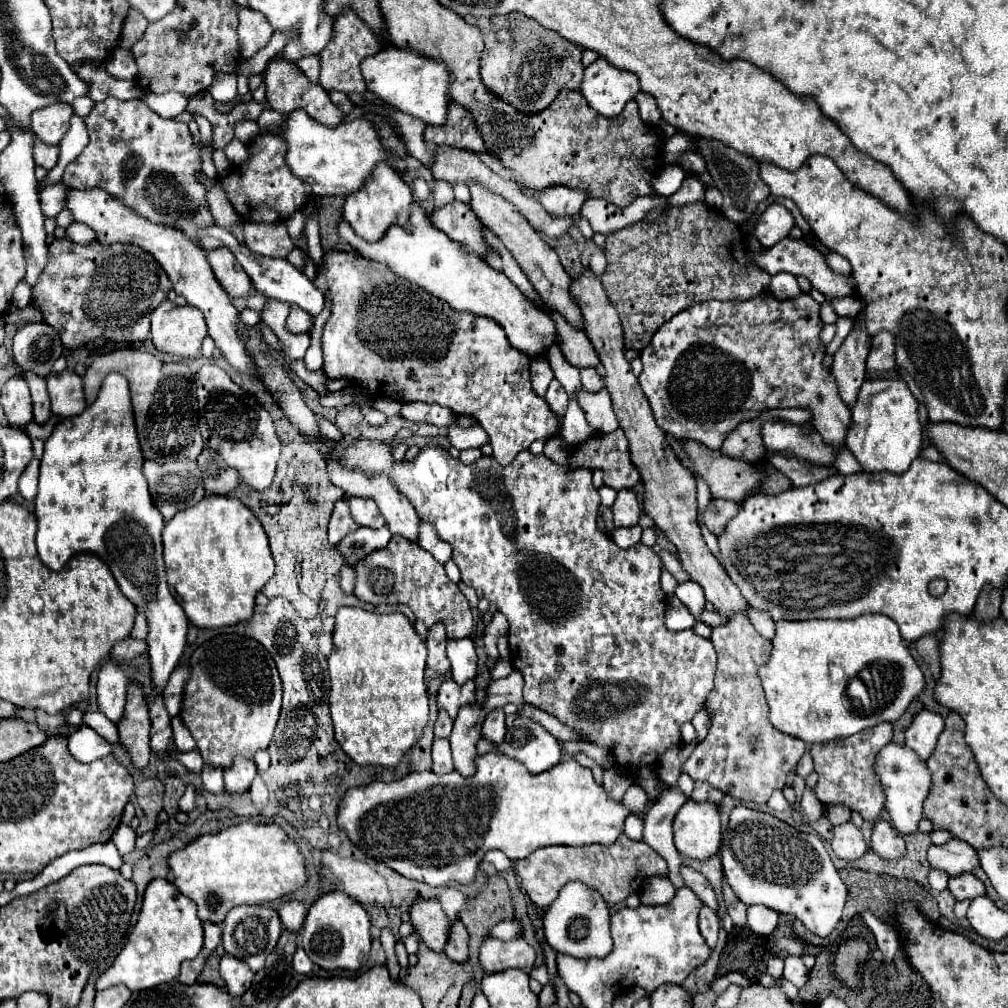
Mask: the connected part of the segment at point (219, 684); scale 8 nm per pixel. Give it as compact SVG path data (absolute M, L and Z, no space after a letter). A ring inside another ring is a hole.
M219 634L199 646L189 664L193 670L185 686L181 716L203 760L227 768L237 754L253 758L257 750L267 748L281 710L281 680L269 652L253 638Z

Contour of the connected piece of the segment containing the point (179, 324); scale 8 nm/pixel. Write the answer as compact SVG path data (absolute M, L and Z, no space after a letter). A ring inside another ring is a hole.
M161 302L151 314L151 342L159 352L195 358L201 342L207 336L207 324L201 310L193 306L179 306L175 302Z

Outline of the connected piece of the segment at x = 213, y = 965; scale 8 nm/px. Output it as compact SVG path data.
M213 952L213 954L207 958L207 962L205 962L205 966L203 966L197 982L211 982L211 984L215 984L215 986L225 986L223 978L219 976L219 960L221 960L219 954Z

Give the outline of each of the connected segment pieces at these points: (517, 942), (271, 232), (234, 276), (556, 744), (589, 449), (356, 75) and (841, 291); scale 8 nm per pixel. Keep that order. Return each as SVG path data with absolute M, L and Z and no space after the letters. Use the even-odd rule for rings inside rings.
M487 938L481 946L479 960L485 972L503 972L509 968L519 968L529 974L535 964L535 950L523 938L513 938L507 942Z
M245 222L245 244L255 254L271 258L285 258L293 250L293 242L287 234L285 222L275 224Z
M213 248L207 252L209 264L213 266L215 278L221 282L225 292L233 296L251 296L255 294L255 288L251 286L249 276L241 268L241 264L235 260L233 252L229 248Z
M521 714L517 716L513 728L507 730L501 748L509 758L523 762L531 774L549 770L563 756L561 742L553 738L545 728L541 728L541 724Z
M621 428L609 434L595 434L571 450L567 468L585 466L589 470L603 470L605 486L615 490L633 488L639 482L637 468L629 458L629 444Z
M345 10L345 14L335 16L333 24L335 24L333 42L329 42L329 46L325 46L325 50L321 50L321 54L317 54L321 58L319 84L323 84L325 90L339 90L345 94L349 94L349 92L363 94L367 90L367 86L361 76L359 64L363 62L363 58L381 52L381 42L377 42L377 34L373 34L373 30L369 30L369 26L365 26L365 22L361 22L361 18L357 18L357 14L353 14L353 10Z
M785 238L781 242L777 242L773 248L767 248L763 254L753 252L753 262L757 262L763 270L767 270L769 274L777 274L777 272L789 272L793 276L805 276L809 278L809 282L813 284L813 288L817 288L821 294L825 294L827 300L839 300L839 298L847 298L855 294L855 282L851 276L843 276L843 274L835 274L829 266L825 256L813 248L811 244L807 244L803 238L801 240L793 240L793 238Z

